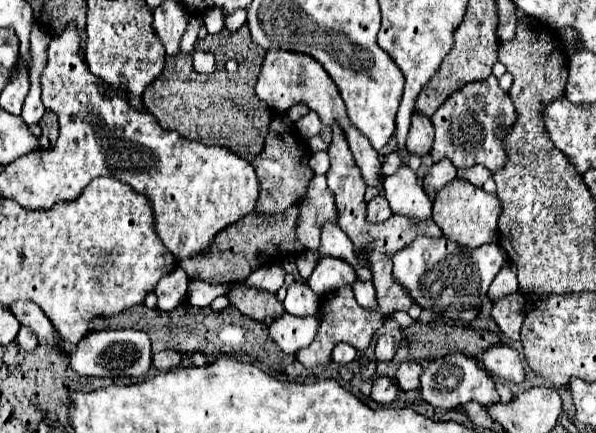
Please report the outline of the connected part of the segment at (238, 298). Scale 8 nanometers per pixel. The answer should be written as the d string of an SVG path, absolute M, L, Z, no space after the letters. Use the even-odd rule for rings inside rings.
M245 283L233 285L227 291L227 297L229 297L229 303L237 307L245 317L261 321L261 323L269 323L281 313L285 313L283 305L277 301L273 293L249 287Z

